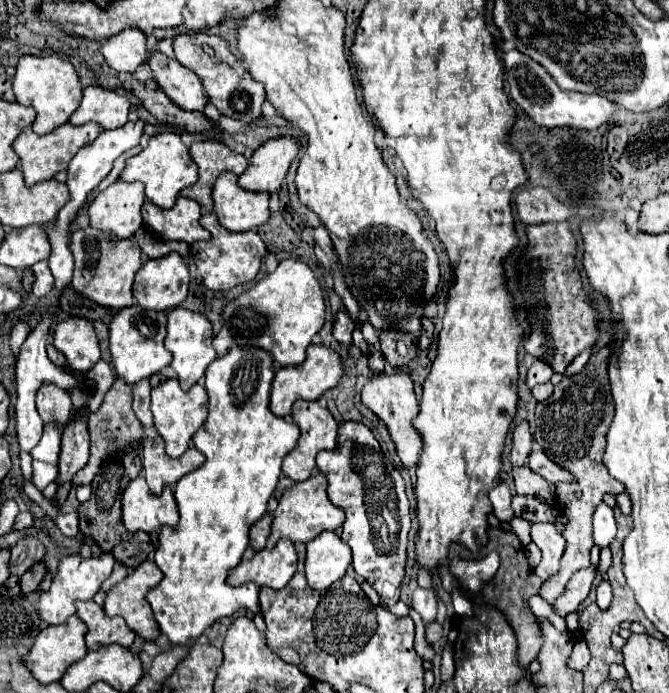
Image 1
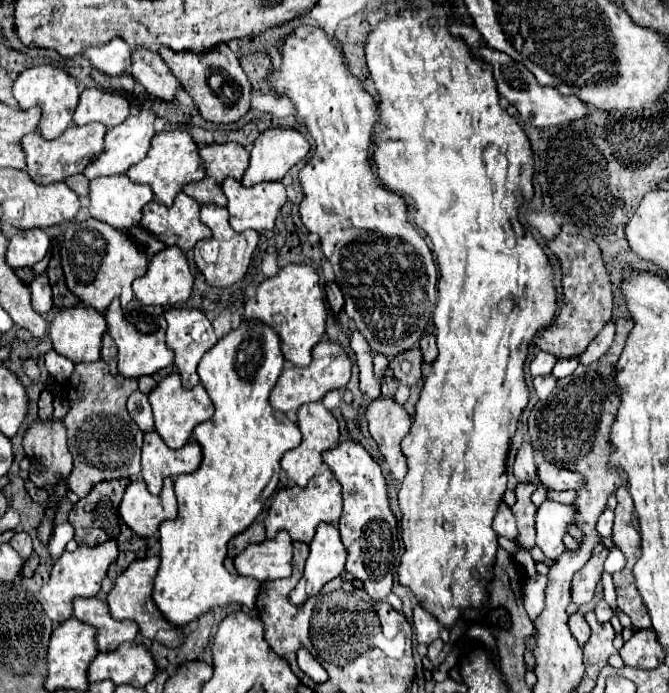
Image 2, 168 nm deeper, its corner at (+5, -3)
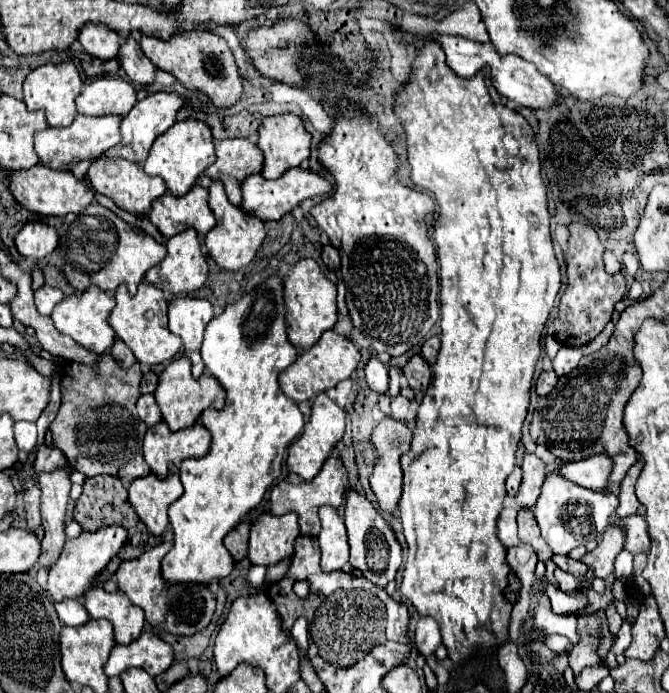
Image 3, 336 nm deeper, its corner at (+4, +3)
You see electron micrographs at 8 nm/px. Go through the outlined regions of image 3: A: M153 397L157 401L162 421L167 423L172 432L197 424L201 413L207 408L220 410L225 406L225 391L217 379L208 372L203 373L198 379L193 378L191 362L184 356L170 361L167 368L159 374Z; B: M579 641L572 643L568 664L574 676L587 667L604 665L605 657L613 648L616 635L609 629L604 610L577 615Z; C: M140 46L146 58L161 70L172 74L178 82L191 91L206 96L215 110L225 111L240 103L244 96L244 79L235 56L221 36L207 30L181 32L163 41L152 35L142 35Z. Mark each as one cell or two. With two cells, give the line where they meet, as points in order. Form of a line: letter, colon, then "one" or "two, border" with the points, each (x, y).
A: one
B: one
C: one

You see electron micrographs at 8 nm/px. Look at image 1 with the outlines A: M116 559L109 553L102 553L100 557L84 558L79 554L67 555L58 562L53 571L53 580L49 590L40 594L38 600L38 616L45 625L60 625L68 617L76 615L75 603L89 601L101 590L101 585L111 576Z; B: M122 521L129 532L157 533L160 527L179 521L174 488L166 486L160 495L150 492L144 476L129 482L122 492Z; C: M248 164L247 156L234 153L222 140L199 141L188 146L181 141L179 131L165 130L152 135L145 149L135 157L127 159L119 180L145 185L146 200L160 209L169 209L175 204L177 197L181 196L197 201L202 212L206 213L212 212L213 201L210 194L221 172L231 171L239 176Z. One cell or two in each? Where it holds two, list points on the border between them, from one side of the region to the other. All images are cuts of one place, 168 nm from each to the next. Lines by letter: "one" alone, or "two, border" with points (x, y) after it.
A: one
B: one
C: two, border (189, 146), (188, 152), (196, 165), (197, 178), (193, 184), (186, 186), (180, 195)

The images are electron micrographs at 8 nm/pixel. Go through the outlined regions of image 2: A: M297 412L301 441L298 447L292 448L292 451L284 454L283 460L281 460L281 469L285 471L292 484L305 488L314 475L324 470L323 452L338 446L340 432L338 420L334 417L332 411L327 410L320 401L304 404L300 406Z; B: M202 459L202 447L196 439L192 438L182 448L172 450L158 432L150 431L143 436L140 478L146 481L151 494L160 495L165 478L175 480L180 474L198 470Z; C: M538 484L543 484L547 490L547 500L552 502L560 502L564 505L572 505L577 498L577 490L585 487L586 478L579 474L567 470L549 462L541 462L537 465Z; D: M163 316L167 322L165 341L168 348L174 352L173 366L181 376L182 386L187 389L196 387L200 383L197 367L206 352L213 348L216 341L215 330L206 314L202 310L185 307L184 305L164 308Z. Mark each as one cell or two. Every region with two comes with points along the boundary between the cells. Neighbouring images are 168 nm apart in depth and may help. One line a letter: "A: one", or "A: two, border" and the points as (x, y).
A: one
B: one
C: two, border (547, 489), (556, 489), (558, 491), (561, 489), (574, 489), (576, 491)
D: one

